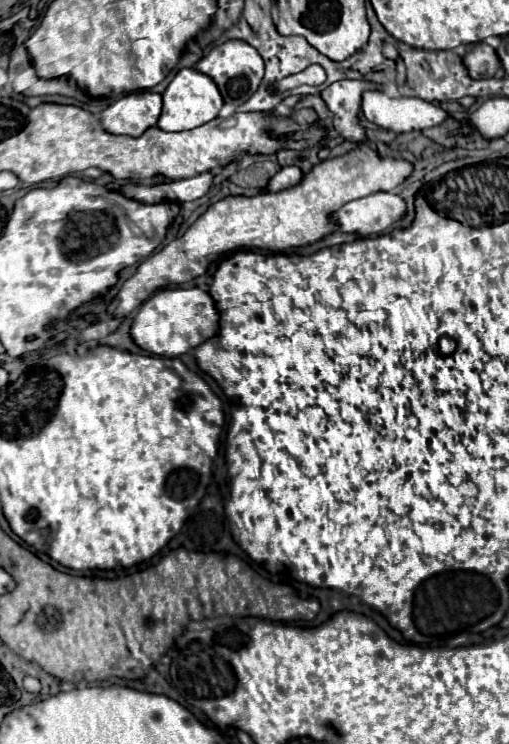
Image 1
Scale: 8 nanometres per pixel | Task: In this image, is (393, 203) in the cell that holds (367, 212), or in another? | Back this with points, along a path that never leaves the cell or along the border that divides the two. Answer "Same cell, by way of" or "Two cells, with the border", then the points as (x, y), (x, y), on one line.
Same cell, by way of (376, 204)

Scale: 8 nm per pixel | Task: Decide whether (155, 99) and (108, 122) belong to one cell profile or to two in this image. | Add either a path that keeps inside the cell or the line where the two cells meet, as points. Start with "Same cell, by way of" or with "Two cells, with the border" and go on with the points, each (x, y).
Same cell, by way of (141, 102), (117, 108)

